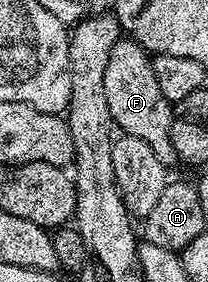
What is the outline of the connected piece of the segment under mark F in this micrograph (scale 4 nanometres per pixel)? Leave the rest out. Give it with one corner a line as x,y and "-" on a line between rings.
118,40
111,48
107,70
103,72
103,92
107,96
107,108
116,129
122,135
139,137
155,152
165,167
178,165
178,155
171,140
174,107
165,99
163,92
159,92
159,82
155,80
153,58
149,51
138,42

